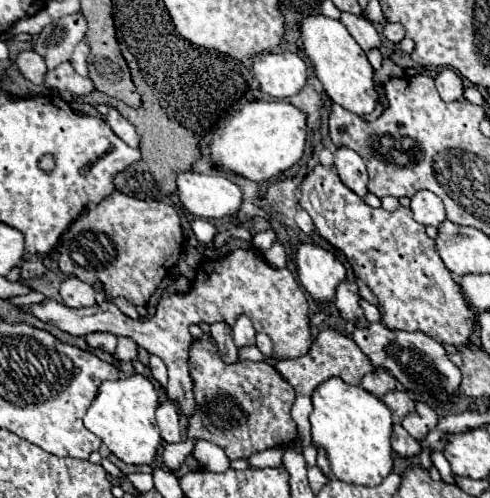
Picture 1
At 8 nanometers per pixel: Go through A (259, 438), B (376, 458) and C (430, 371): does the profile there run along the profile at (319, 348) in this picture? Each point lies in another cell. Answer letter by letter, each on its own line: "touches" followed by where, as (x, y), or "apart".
A: touches (291, 405)
B: touches (312, 402)
C: touches (363, 353)

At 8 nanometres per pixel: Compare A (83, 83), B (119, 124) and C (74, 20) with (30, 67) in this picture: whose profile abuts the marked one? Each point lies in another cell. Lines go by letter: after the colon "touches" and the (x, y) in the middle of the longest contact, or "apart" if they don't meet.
A: touches (43, 77)
B: apart
C: touches (41, 58)

